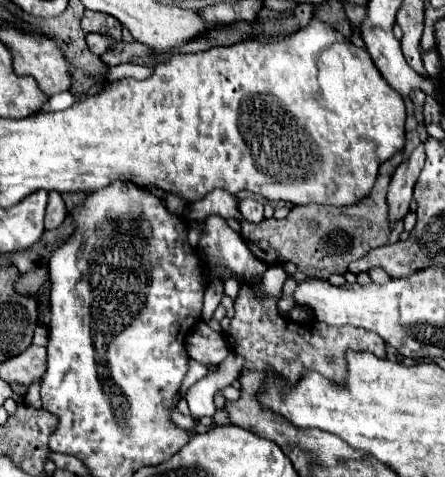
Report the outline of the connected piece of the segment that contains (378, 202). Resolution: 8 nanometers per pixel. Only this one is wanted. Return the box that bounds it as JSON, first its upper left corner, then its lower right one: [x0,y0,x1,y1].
[242,152,404,278]

